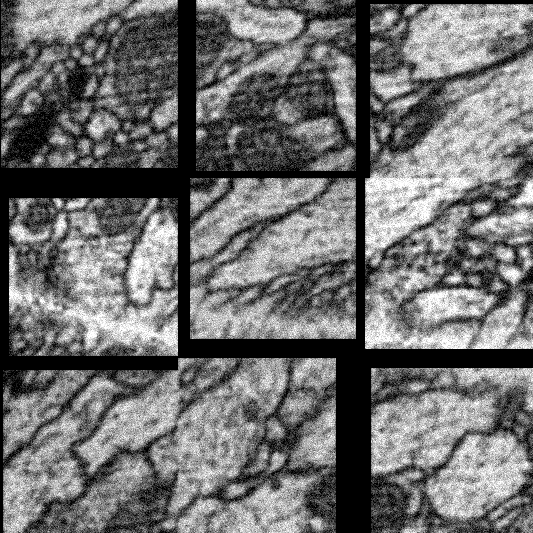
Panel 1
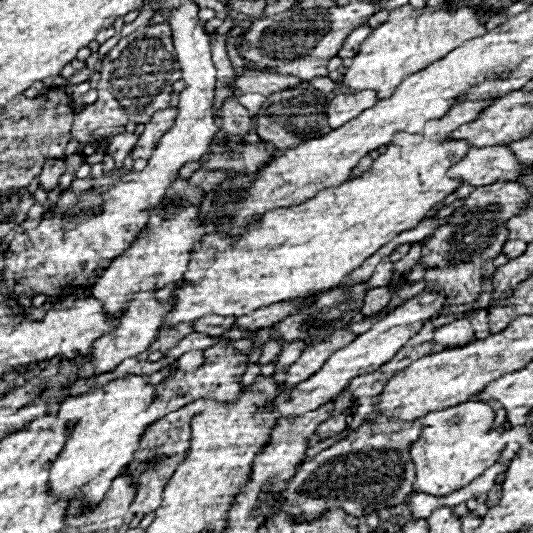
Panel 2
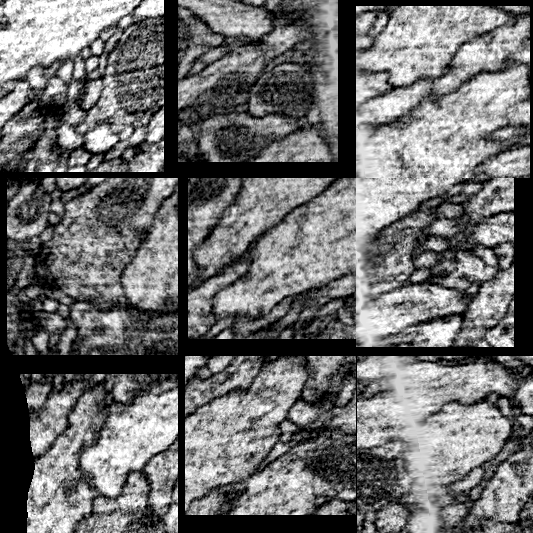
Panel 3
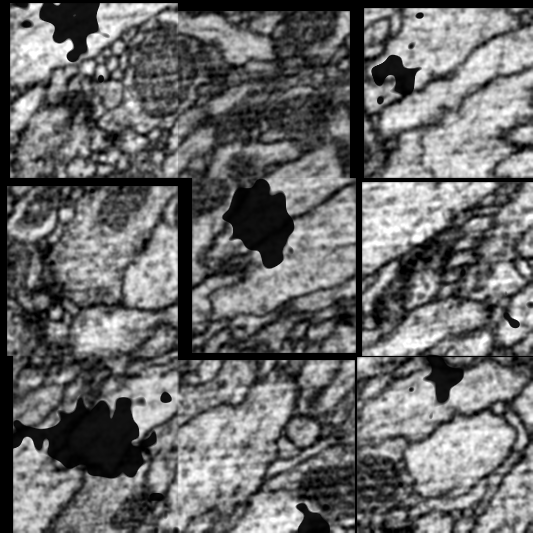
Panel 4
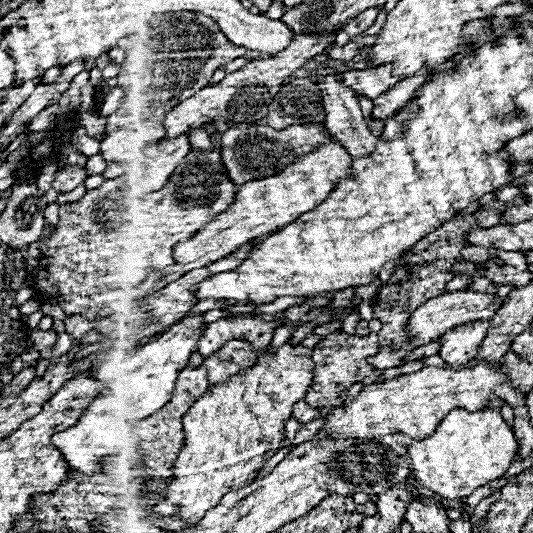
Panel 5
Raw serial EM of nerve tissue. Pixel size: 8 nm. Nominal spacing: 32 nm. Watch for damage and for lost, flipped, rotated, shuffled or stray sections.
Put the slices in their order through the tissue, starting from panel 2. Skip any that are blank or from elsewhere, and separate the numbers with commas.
2, 4, 3, 5, 1

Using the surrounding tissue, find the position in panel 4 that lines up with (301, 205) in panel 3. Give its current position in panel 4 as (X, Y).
(307, 213)

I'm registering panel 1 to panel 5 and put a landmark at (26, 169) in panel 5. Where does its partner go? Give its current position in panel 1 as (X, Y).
(17, 152)

